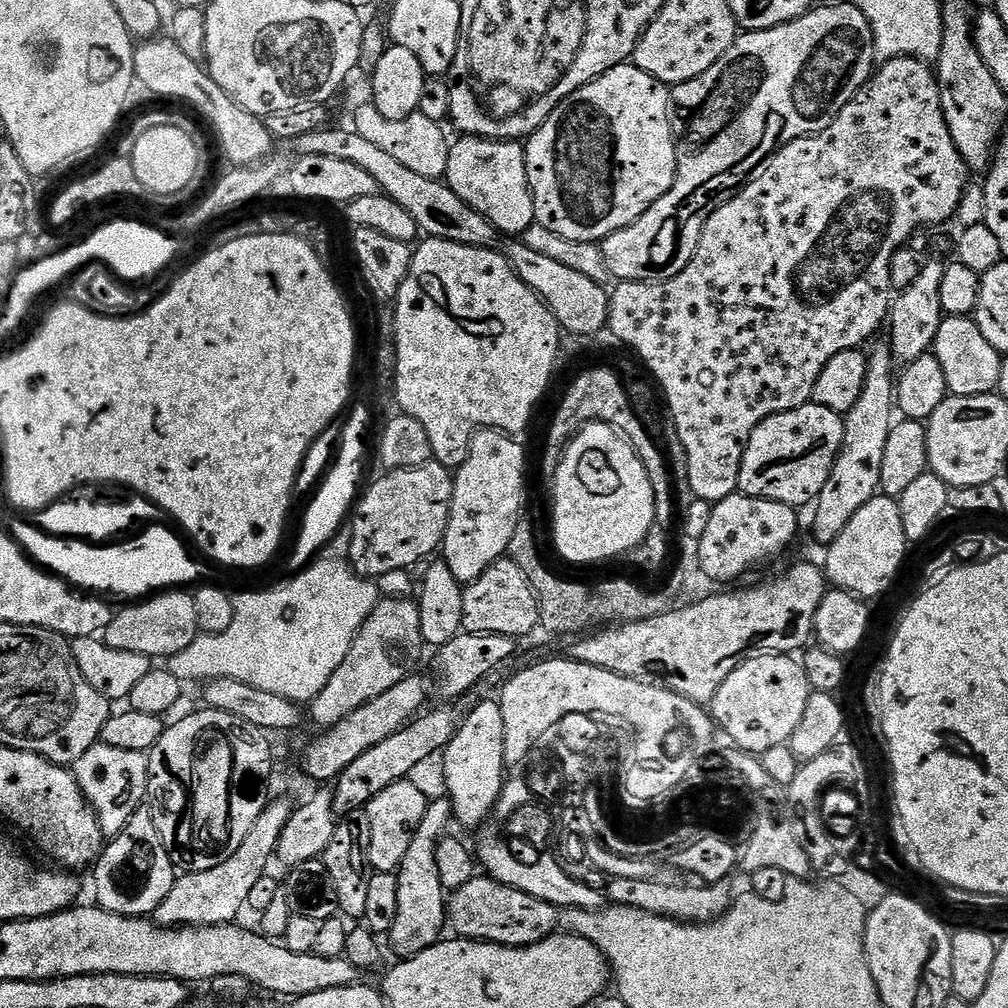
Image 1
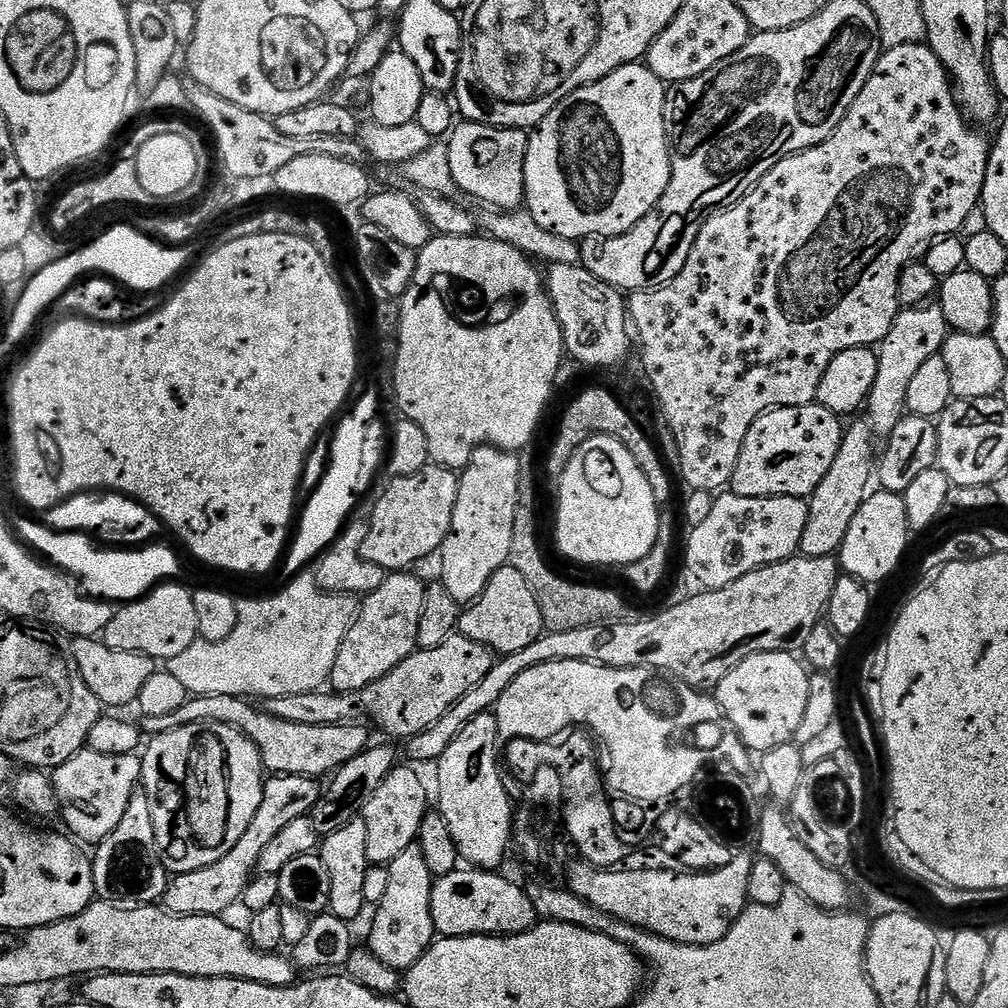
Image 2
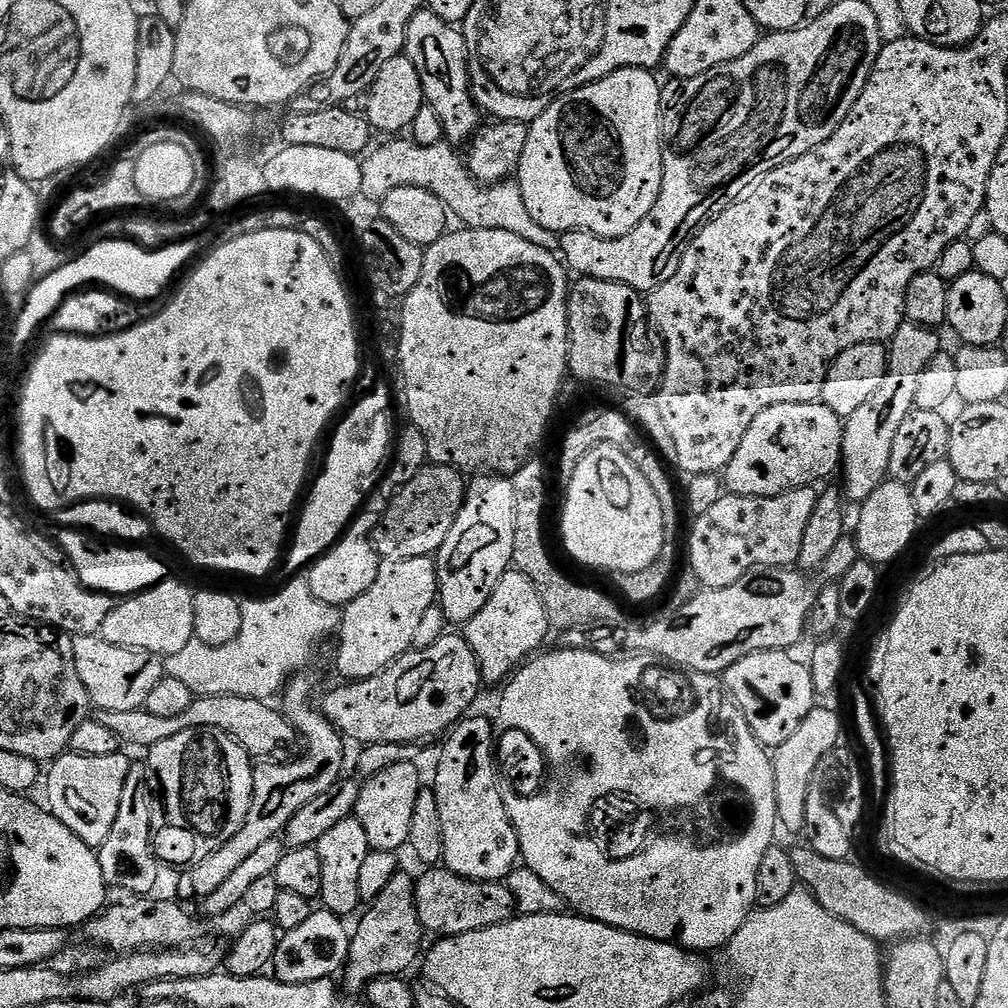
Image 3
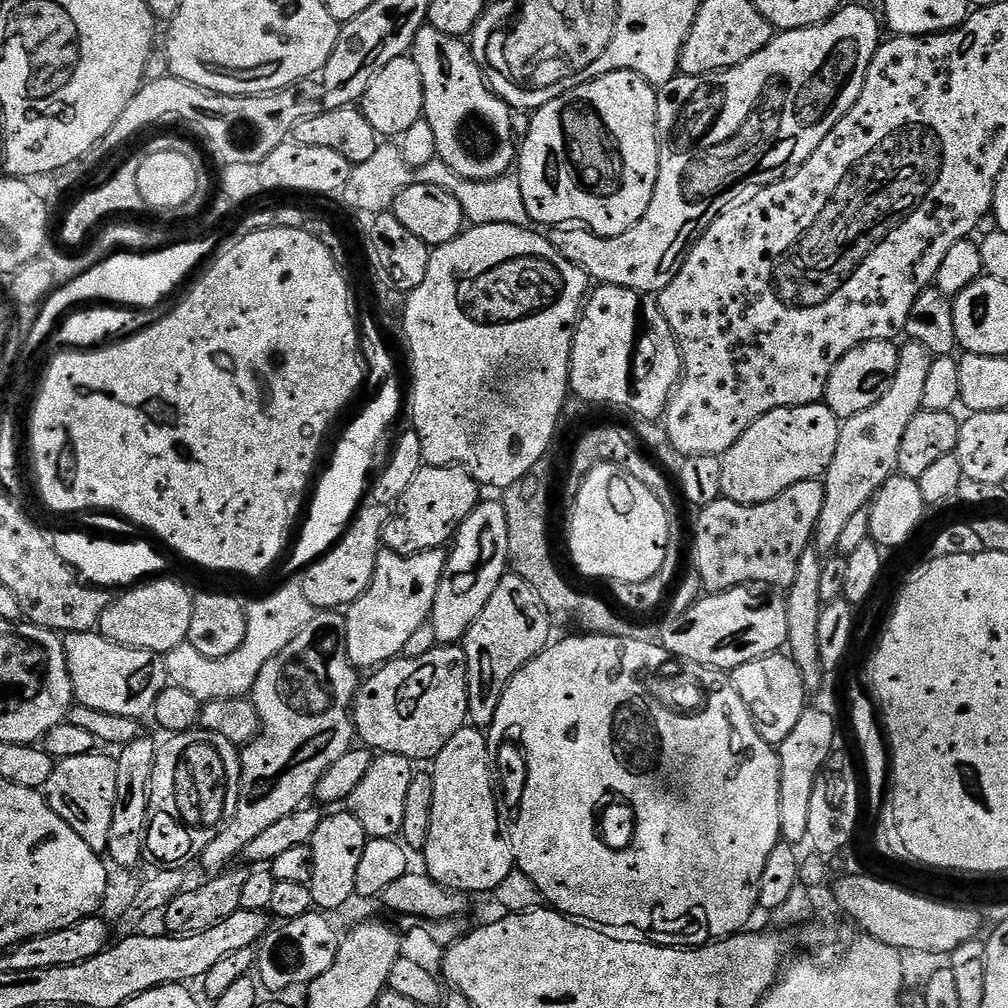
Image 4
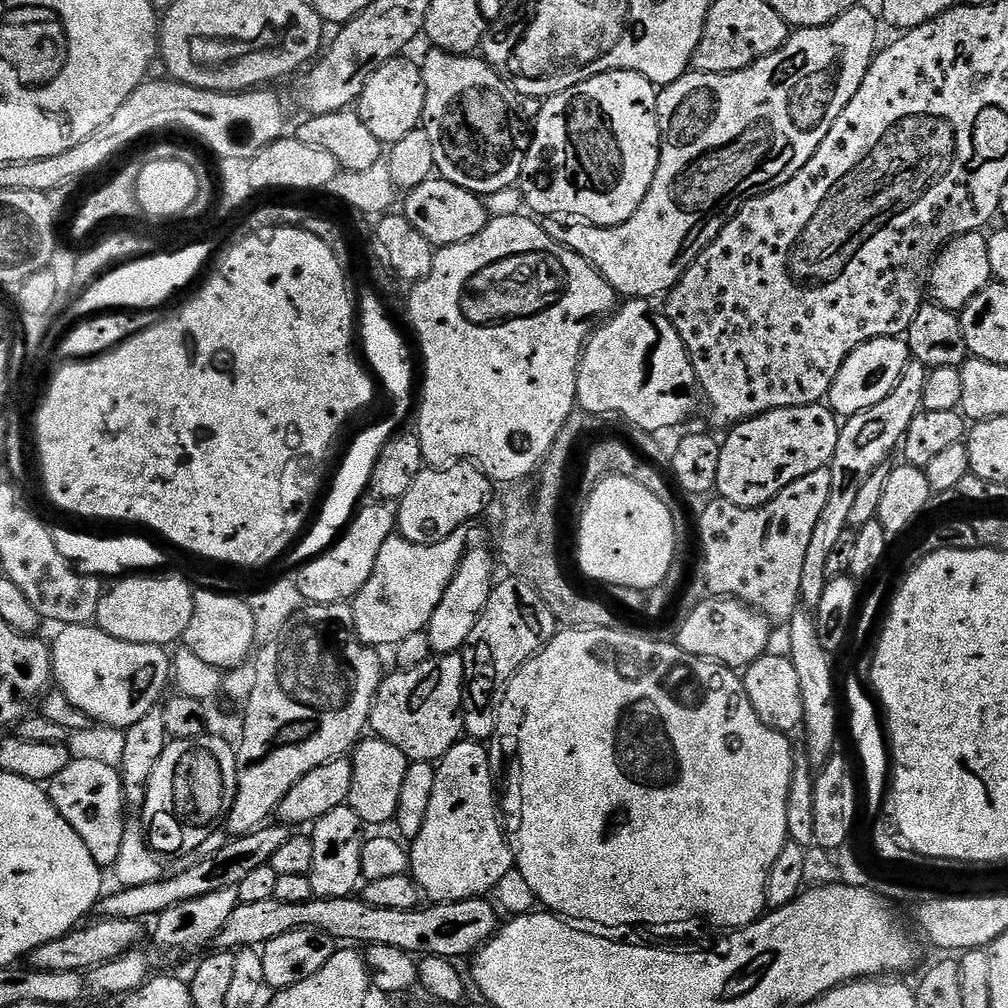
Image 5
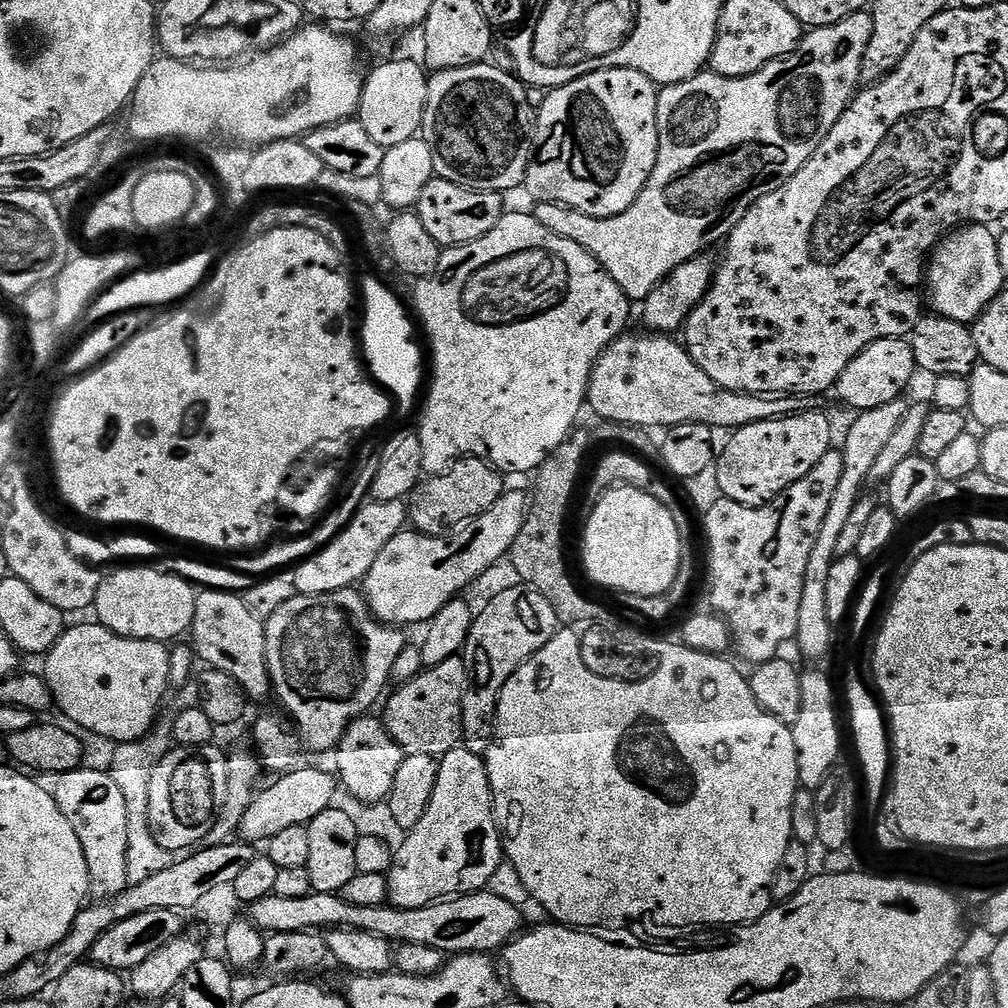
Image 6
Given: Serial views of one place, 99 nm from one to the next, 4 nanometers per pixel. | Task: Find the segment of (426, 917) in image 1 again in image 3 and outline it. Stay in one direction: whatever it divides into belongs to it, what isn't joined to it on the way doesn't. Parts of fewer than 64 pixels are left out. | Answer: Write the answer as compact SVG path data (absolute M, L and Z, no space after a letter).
M400 870L390 878L385 888L363 909L364 917L356 932L354 928L351 933L349 956L343 973L349 993L356 994L359 988L360 991L367 989L369 982L379 976L400 976L416 959L416 963L421 959L420 943L426 939L426 933L416 909L416 881L404 872Z

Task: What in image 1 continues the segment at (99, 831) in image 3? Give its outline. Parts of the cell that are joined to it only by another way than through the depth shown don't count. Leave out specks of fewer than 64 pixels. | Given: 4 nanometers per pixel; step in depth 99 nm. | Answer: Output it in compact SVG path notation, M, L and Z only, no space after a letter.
M98 742L76 760L74 775L82 794L96 812L101 833L111 838L122 831L126 822L130 822L132 815L145 803L148 794L148 753L118 750Z

